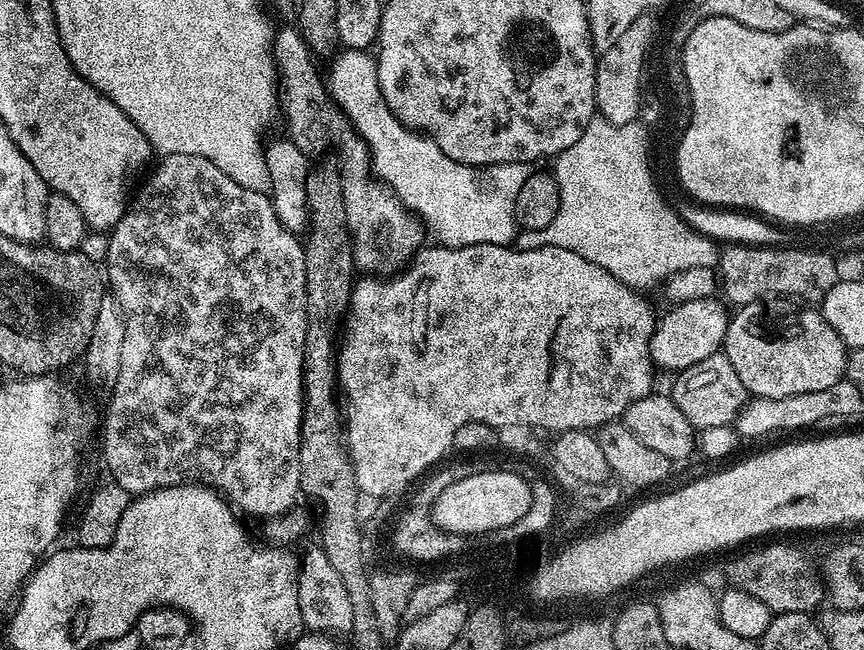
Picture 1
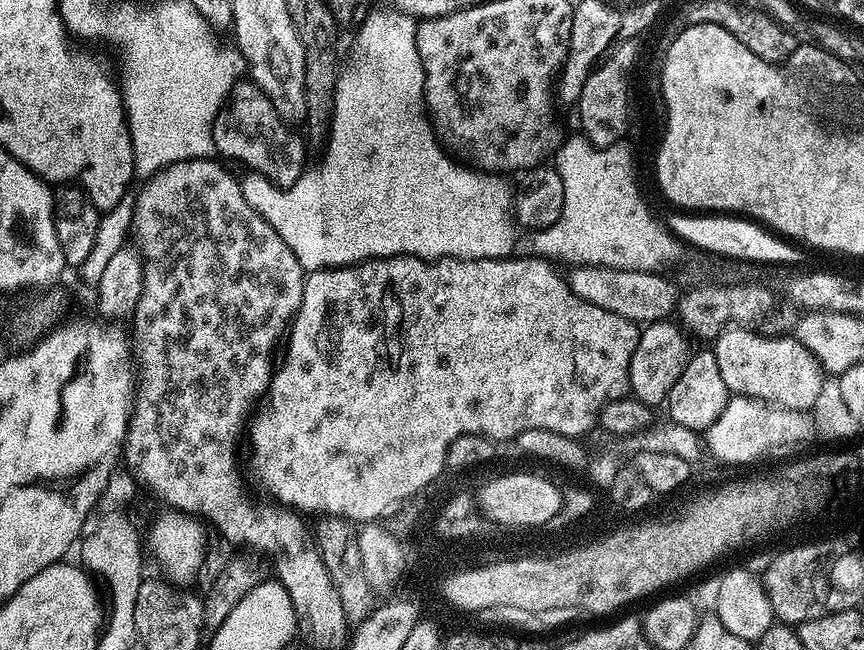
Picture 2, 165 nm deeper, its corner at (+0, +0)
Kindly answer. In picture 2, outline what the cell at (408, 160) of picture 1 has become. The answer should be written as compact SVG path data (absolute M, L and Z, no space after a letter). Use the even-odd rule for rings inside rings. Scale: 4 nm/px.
M387 10L388 12L378 12L368 17L365 15L363 19L359 21L360 29L356 32L356 52L360 55L361 64L352 64L348 69L339 73L336 82L336 97L332 103L332 119L330 121L330 127L326 133L326 139L328 139L328 149L324 152L324 161L316 168L316 173L312 173L312 170L305 171L304 175L298 177L288 188L281 188L279 184L273 184L264 177L261 172L249 171L248 177L243 177L242 187L244 190L244 197L246 202L250 202L250 206L259 214L262 219L266 222L270 222L270 226L274 226L274 230L282 238L282 242L286 242L286 246L290 246L290 250L294 250L294 258L298 258L301 268L304 269L305 273L316 272L319 268L343 268L345 266L351 266L354 264L361 263L366 260L373 258L383 258L385 256L416 256L419 260L443 260L445 258L449 260L503 260L511 257L512 252L516 248L516 232L518 233L517 225L514 223L514 192L513 189L508 189L508 184L503 175L500 174L489 174L484 170L477 170L475 167L463 168L460 164L455 164L446 153L440 149L440 144L436 141L436 136L432 133L430 125L424 121L426 112L426 105L424 103L424 67L422 66L422 58L418 52L418 42L416 41L416 26L417 20L412 16L402 15L400 12L395 10Z

